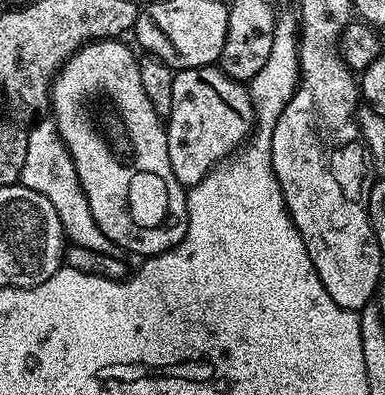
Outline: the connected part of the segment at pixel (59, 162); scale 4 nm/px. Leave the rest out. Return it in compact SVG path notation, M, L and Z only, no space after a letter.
M43 118L36 121L29 130L27 142L27 157L21 169L20 183L47 196L59 212L59 220L65 229L66 239L72 245L91 248L92 251L109 254L117 254L118 246L95 224L95 216L91 216L91 204L87 204L87 196L79 184L78 172L75 171L74 161L71 160L70 152L61 139L58 126L51 118Z

